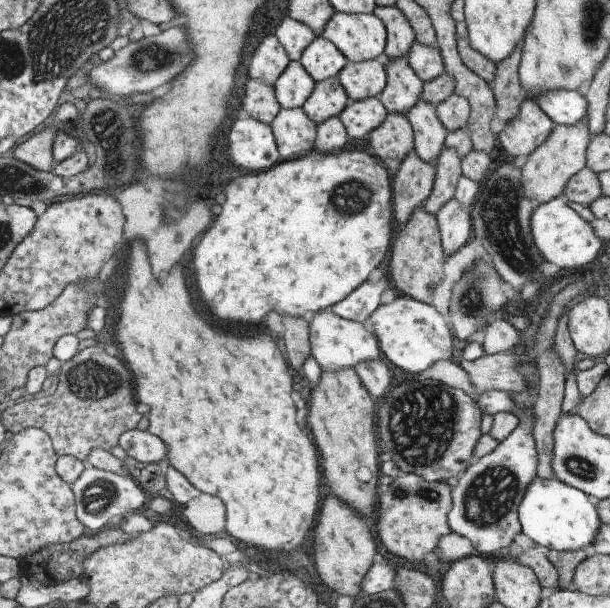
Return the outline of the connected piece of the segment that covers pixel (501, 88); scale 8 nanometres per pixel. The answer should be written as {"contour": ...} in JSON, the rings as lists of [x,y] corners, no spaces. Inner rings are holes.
{"contour":[[[518,46],[502,61],[495,64],[489,86],[495,100],[495,115],[504,123],[509,121],[525,98],[525,88],[520,84],[518,67],[521,47]]]}

